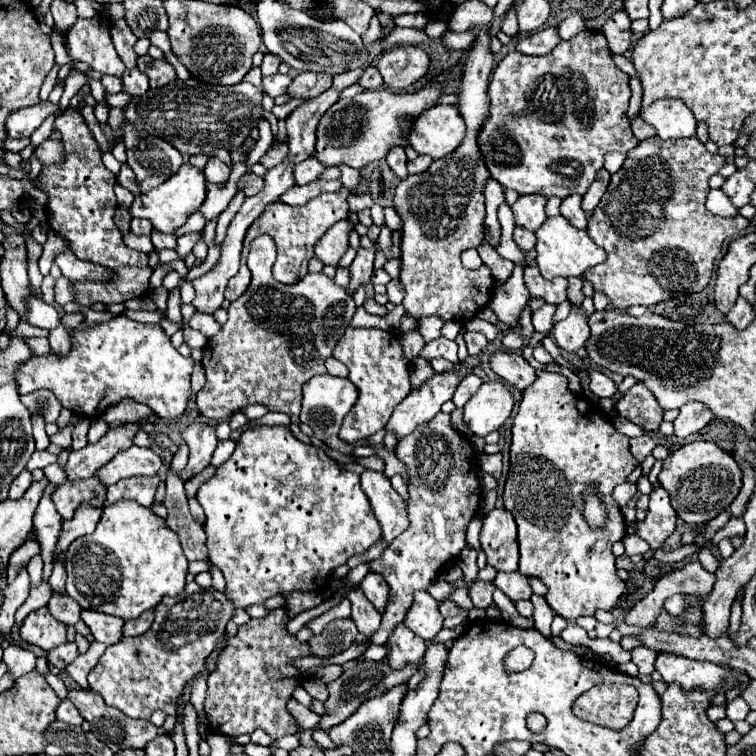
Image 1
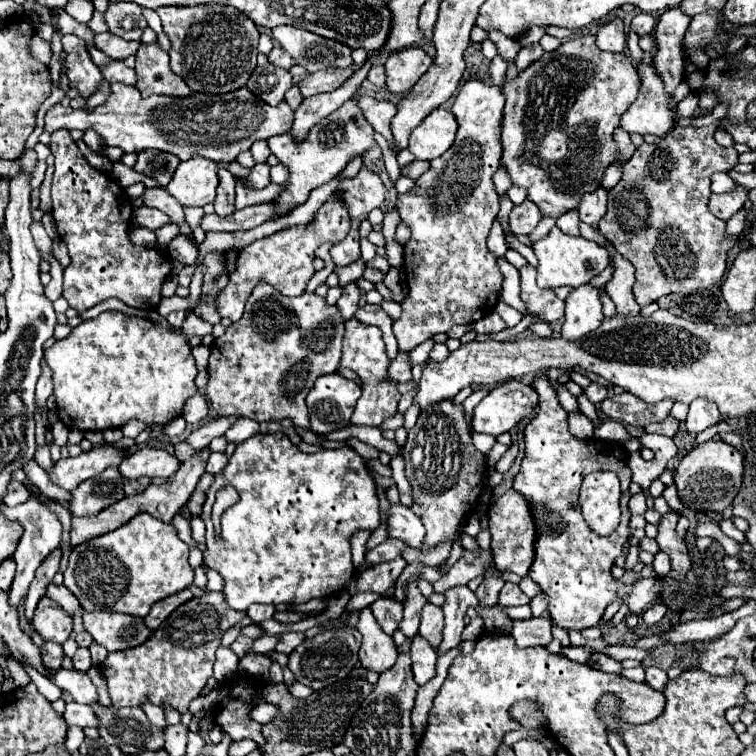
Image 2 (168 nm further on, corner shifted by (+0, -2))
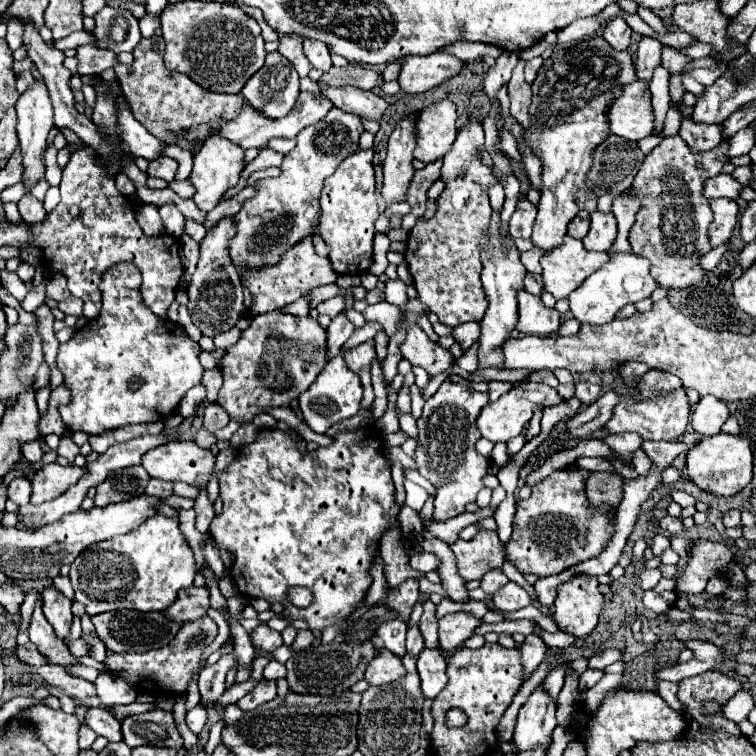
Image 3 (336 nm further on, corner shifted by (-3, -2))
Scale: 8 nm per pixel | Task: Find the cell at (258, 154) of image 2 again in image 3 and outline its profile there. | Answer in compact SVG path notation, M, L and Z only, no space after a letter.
M270 139L270 143L268 143L268 149L272 149L272 151L278 151L278 153L288 153L288 151L292 151L294 149L294 145L296 145L296 139Z

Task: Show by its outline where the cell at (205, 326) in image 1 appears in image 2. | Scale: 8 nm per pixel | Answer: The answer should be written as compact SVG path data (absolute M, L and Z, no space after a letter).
M105 311L97 319L83 321L79 327L71 331L69 337L55 341L55 345L45 351L45 359L53 371L57 415L65 423L65 427L77 427L79 431L105 431L119 429L131 419L153 425L169 423L175 417L179 417L185 401L197 393L197 367L191 355L189 337L197 335L195 331L201 331L201 337L211 333L211 325L201 321L201 317L193 313L189 313L185 325L191 325L193 331L171 331L161 325L153 325L153 321L145 317L127 317L119 311Z

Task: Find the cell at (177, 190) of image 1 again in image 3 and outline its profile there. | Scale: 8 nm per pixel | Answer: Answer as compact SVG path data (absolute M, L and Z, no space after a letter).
M210 137L204 141L200 151L194 155L194 167L188 177L188 181L196 189L192 199L202 211L212 211L212 207L218 205L222 193L238 183L240 171L244 167L242 159L244 159L244 151L240 151L238 145L234 145L232 141L228 141L224 137Z

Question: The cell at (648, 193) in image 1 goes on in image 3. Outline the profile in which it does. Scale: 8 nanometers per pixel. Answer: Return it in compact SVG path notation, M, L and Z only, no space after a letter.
M680 135L664 137L662 143L644 157L632 187L624 191L640 201L636 221L628 237L632 251L650 261L650 275L664 289L686 289L708 277L708 271L700 267L700 259L712 249L708 239L712 209L702 189L706 179L720 175L722 167L728 163L726 151L728 141L722 141L712 151L694 153Z

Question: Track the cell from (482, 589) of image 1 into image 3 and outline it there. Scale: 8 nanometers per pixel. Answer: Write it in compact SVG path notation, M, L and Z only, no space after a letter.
M488 571L484 577L482 577L482 589L488 593L488 595L494 595L496 591L500 591L504 585L508 583L508 577L502 573L502 571Z

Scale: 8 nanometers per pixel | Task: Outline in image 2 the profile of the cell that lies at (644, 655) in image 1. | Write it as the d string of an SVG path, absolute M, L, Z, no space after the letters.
M647 667L645 673L647 673L647 679L645 679L645 681L647 681L655 691L663 691L663 689L665 689L669 677L667 677L667 673L665 673L663 669L659 669L659 667Z

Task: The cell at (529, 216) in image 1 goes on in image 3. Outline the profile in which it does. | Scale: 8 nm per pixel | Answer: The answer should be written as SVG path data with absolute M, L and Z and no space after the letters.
M528 199L520 201L514 215L512 215L512 221L510 221L510 235L514 239L518 239L518 237L528 239L532 235L534 217L536 217L536 205L530 203Z

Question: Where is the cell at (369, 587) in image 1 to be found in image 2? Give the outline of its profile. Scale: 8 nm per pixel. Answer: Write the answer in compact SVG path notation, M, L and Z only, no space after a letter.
M377 599L371 605L371 611L377 619L377 623L381 625L381 629L393 637L393 633L399 629L399 623L403 619L403 605L397 603L395 599Z

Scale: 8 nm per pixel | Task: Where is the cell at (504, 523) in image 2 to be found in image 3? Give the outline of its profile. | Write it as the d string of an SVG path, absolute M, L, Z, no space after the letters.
M554 471L550 477L534 485L532 495L526 501L516 505L514 531L506 543L506 557L520 573L534 573L538 577L556 575L604 549L612 535L614 511L604 511L604 507L596 511L590 507L584 495L586 477L586 471Z

